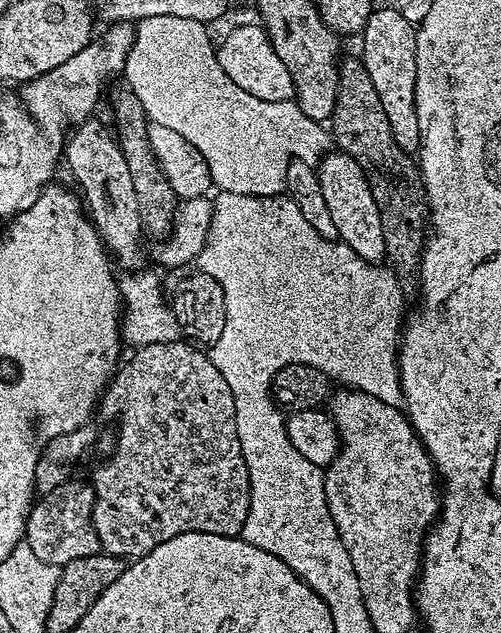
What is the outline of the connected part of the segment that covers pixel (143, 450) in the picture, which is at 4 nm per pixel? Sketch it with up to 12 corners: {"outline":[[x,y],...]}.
{"outline":[[187,339],[118,370],[95,469],[118,556],[238,537],[251,480],[225,375]]}

